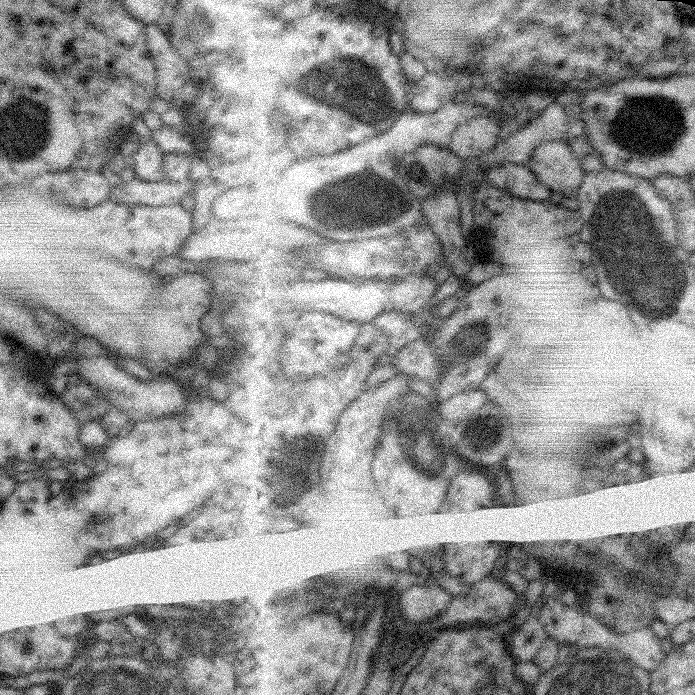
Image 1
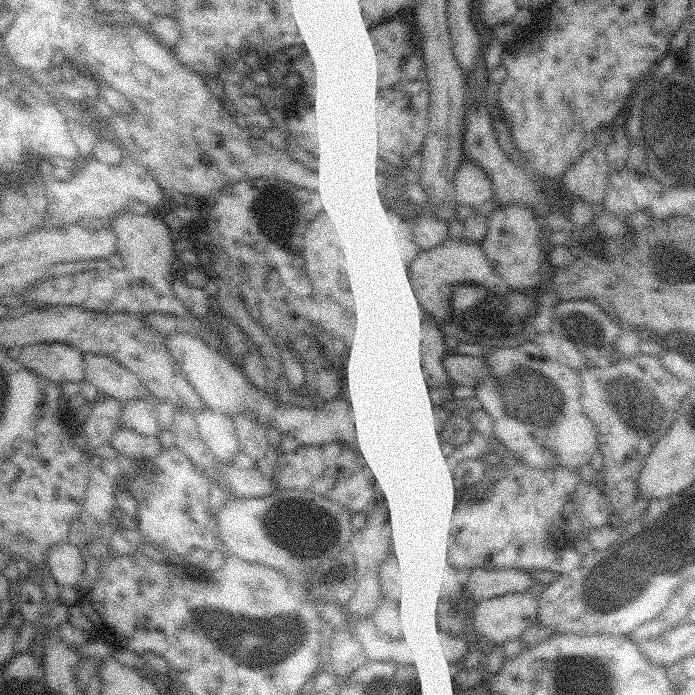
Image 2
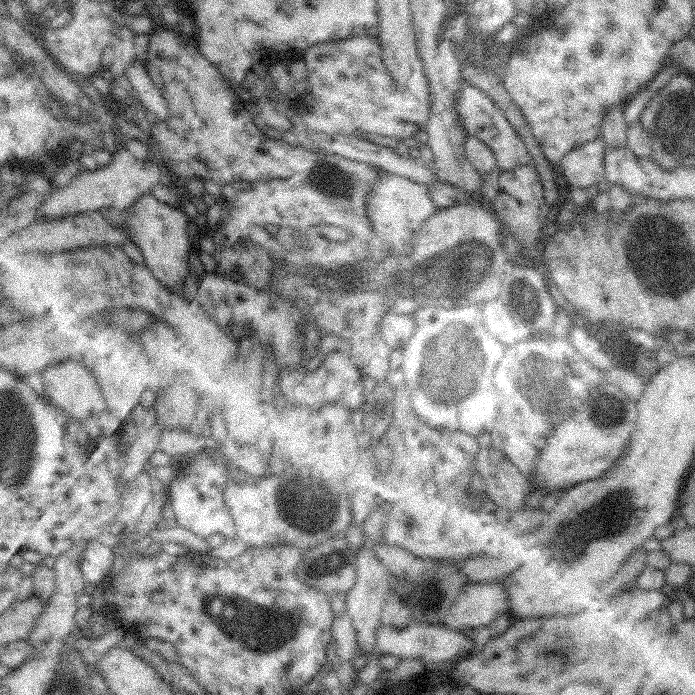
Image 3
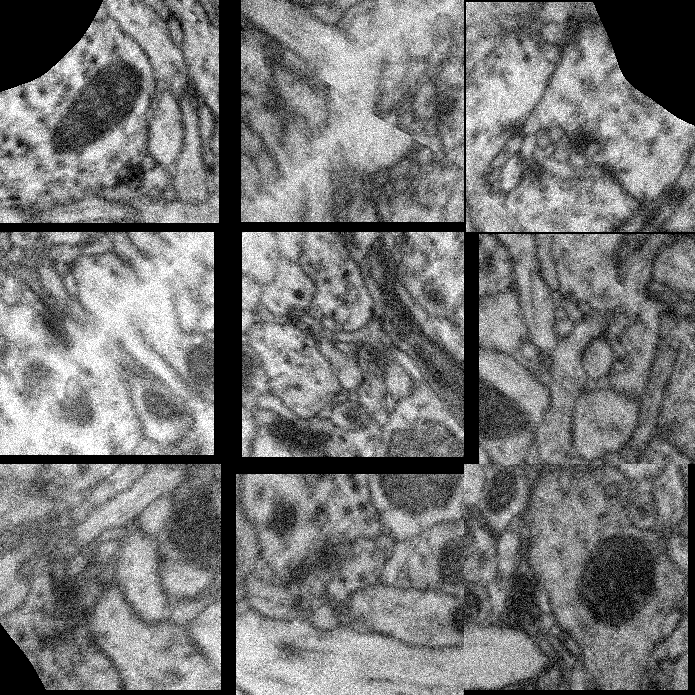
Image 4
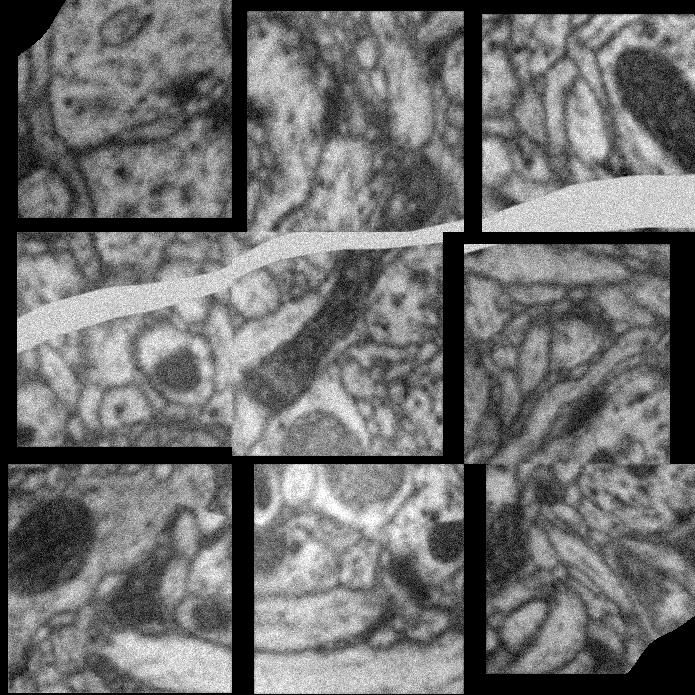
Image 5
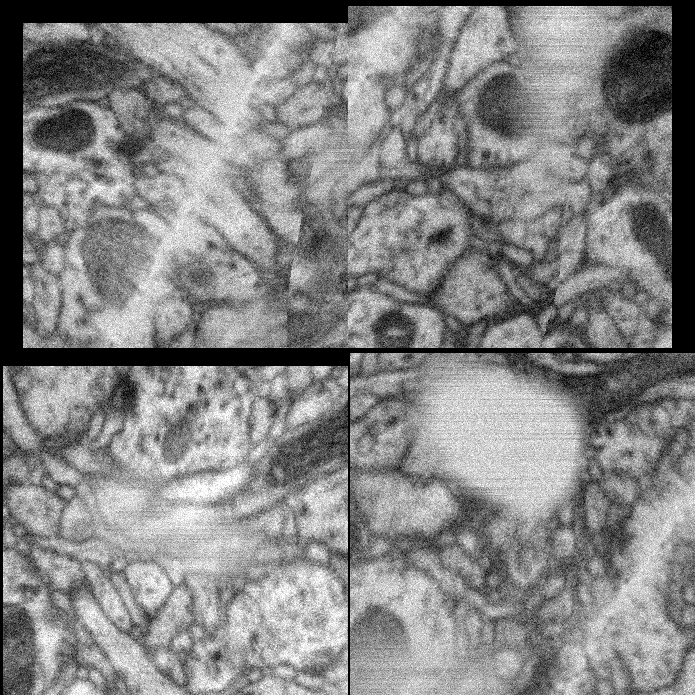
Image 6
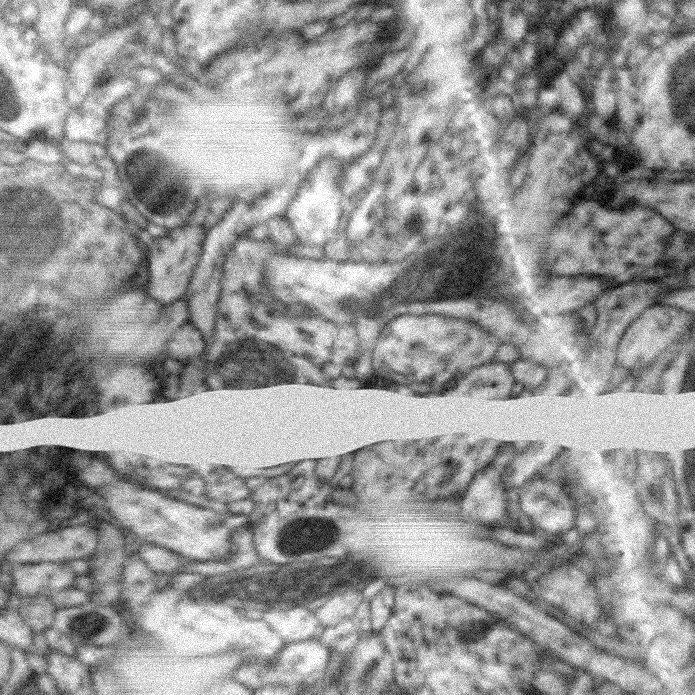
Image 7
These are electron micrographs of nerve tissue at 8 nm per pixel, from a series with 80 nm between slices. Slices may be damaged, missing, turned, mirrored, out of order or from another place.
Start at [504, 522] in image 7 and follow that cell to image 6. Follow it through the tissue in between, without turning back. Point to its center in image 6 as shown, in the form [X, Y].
[203, 588]

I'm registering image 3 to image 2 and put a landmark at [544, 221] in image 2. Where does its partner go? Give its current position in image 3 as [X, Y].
[550, 194]

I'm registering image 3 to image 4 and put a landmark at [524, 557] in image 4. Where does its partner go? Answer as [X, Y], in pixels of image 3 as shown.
[592, 329]

